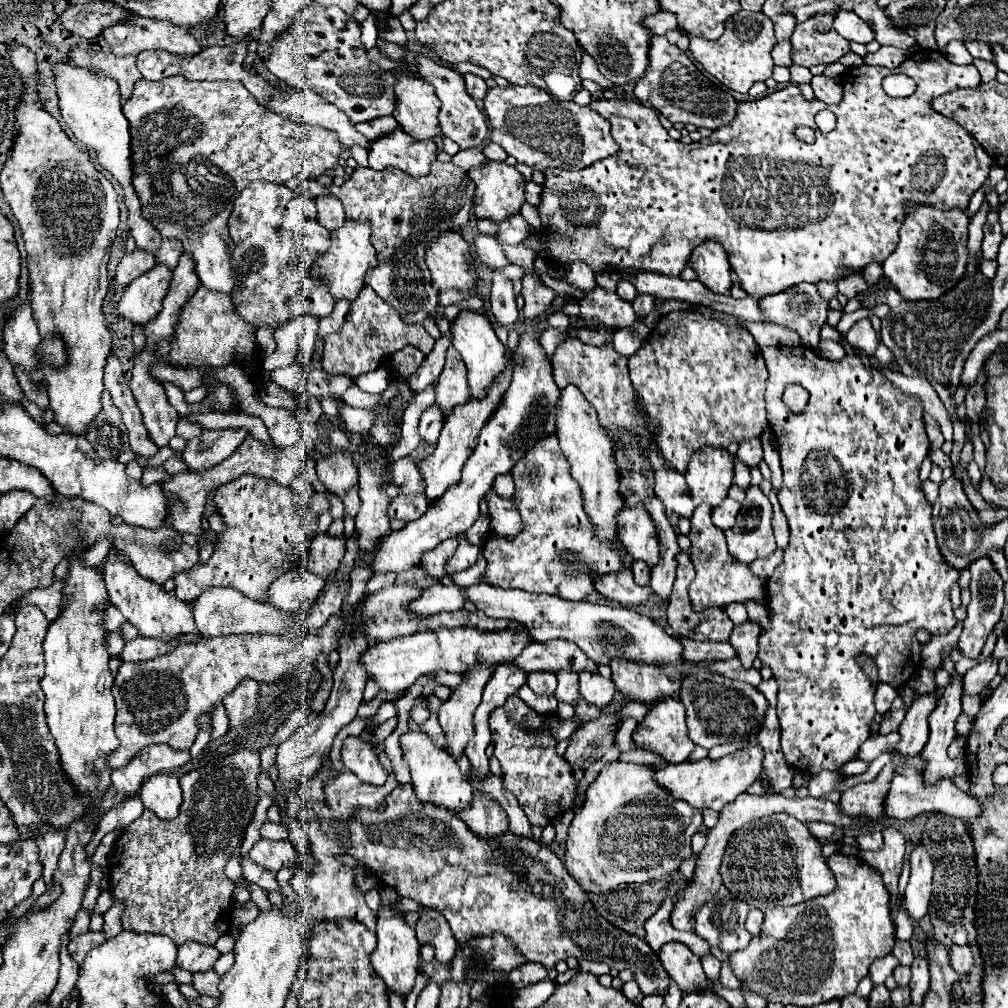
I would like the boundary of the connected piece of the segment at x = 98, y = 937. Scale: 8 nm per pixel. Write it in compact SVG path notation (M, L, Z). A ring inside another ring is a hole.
M86 932L86 934L76 936L76 938L68 944L68 952L70 952L70 956L74 958L74 962L82 964L84 958L86 958L86 954L88 954L92 948L96 948L96 946L100 946L100 944L104 944L104 942L106 942L106 938L104 938L102 932Z

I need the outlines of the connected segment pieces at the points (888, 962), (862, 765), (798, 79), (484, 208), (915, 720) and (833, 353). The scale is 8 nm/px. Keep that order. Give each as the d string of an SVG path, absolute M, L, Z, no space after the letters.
M892 954L882 956L882 958L876 958L876 960L872 962L872 966L870 966L870 978L872 978L872 982L874 982L876 986L878 986L878 984L884 984L886 978L892 976L892 972L894 972L896 966L898 966L898 960L896 960Z
M854 759L848 763L846 763L842 767L842 771L845 775L851 776L851 775L859 775L864 773L868 768L869 763L860 760L860 759Z
M792 65L790 67L790 74L791 81L798 84L810 83L813 78L809 69L798 65Z
M490 160L478 172L472 172L470 178L476 184L474 214L480 220L506 220L508 216L518 214L526 202L526 180L514 166Z
M936 694L916 696L912 708L906 712L904 722L900 724L900 742L894 752L902 758L918 756L928 742L928 716L936 708Z
M822 340L816 348L816 354L824 356L826 360L840 360L844 356L844 348L834 340Z

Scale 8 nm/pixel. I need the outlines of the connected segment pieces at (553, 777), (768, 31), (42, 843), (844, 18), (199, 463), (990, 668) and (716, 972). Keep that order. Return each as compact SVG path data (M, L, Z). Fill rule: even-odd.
M518 696L508 698L508 702L502 708L496 708L490 716L494 756L504 766L504 788L518 798L530 824L536 826L548 826L556 816L572 810L572 800L576 794L570 766L556 754L556 740L550 732L536 730L544 724L546 718L520 702ZM524 724L528 724L530 732L522 730Z
M742 10L742 12L738 12L738 14L734 14L734 16L730 16L726 20L726 30L716 42L690 38L690 52L702 64L702 68L708 74L712 74L716 80L720 80L726 88L730 88L734 92L740 92L740 94L746 94L754 82L764 82L764 80L768 80L772 76L774 62L772 62L770 52L772 52L774 44L776 44L776 38L774 38L772 22L762 12L746 12L746 10Z
M48 830L36 836L36 844L40 848L40 862L44 864L44 882L52 884L50 876L56 870L58 856L64 848L64 830Z
M838 12L834 20L834 28L840 36L844 36L850 42L868 44L874 40L874 30L854 12Z
M204 430L198 438L186 444L182 460L188 472L202 472L224 462L248 436L246 430Z
M988 656L986 660L982 660L974 668L970 668L964 676L964 692L966 694L982 694L986 684L998 674L998 662L1000 660Z
M708 954L708 956L702 956L702 958L700 958L700 962L702 962L702 966L704 966L704 972L706 972L706 976L708 976L709 979L719 979L721 962L715 956L712 954Z

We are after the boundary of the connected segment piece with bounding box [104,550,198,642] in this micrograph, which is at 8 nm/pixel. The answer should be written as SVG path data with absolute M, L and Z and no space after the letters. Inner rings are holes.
M110 550L110 556L104 566L104 582L108 584L108 600L116 606L122 616L138 630L144 638L160 638L164 642L176 640L184 634L198 634L198 628L192 620L192 608L186 602L180 602L174 594L166 592L162 586L138 576L132 564L124 564L118 558L118 550Z

